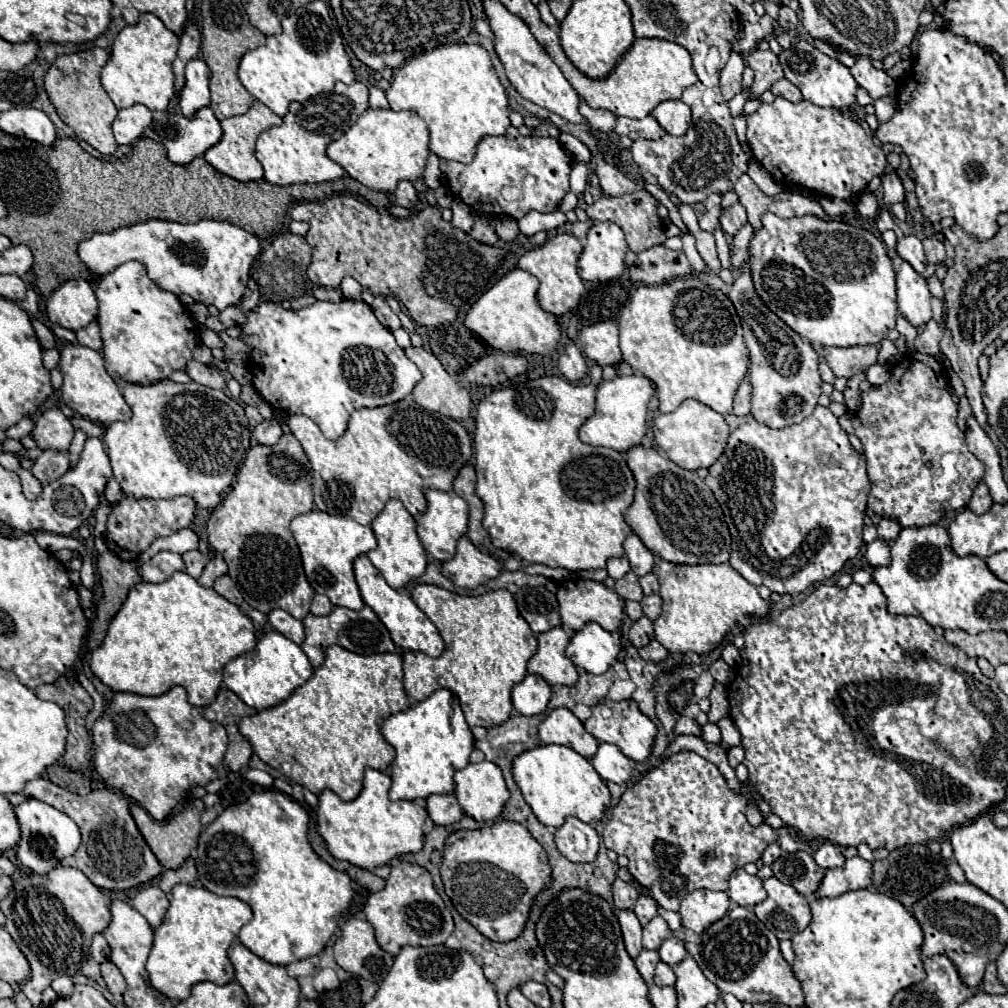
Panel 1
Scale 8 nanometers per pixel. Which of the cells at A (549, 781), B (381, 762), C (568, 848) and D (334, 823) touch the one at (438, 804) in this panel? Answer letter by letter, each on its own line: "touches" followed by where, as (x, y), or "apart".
A: apart
B: apart
C: apart
D: touches (425, 809)

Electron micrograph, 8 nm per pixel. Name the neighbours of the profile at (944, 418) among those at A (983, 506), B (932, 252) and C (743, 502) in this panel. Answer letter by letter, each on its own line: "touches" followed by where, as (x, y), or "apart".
A: touches (972, 492)
B: apart
C: touches (868, 479)

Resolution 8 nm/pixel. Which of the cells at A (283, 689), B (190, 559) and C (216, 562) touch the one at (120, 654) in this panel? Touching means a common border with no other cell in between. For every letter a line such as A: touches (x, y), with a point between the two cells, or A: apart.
A: touches (234, 658)
B: touches (189, 575)
C: touches (202, 585)

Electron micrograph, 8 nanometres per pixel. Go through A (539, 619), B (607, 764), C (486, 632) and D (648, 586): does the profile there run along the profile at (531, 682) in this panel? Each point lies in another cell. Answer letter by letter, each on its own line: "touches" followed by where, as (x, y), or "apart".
A: apart
B: apart
C: touches (511, 689)
D: apart

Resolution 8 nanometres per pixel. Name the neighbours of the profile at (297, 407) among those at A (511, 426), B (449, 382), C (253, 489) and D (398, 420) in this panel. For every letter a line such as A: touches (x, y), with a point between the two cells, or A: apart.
A: apart
B: touches (416, 367)
C: apart
D: touches (349, 417)

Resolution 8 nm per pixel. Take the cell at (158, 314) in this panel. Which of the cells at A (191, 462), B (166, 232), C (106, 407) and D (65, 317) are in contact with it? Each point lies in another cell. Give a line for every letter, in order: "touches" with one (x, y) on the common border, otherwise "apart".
A: touches (144, 383)
B: touches (146, 273)
C: touches (107, 371)
D: touches (96, 299)

